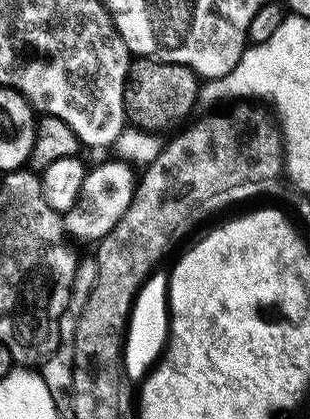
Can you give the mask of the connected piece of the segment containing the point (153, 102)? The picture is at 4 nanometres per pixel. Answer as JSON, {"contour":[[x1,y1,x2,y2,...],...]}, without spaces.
{"contour":[[152,57,131,60,124,87,127,122,151,135,161,134,161,129,173,130,177,121,185,122,191,116,189,113,198,101,198,93,200,97,200,78,186,65,156,61]]}

